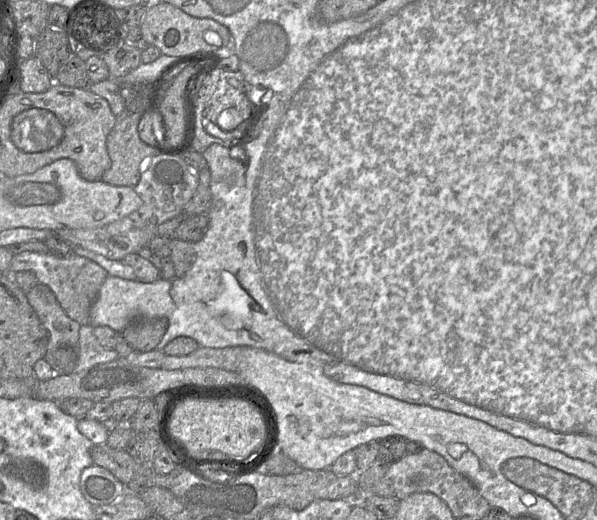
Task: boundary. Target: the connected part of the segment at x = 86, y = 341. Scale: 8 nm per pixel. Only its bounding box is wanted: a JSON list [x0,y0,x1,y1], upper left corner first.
[74,324,120,372]

